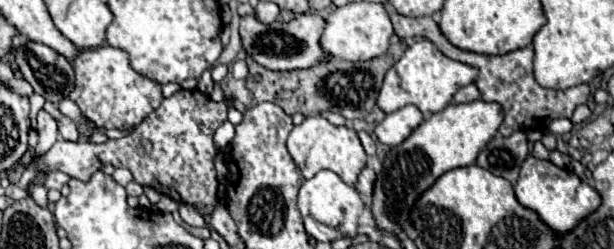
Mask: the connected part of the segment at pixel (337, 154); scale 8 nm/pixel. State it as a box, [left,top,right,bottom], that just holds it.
[288,116,366,184]

